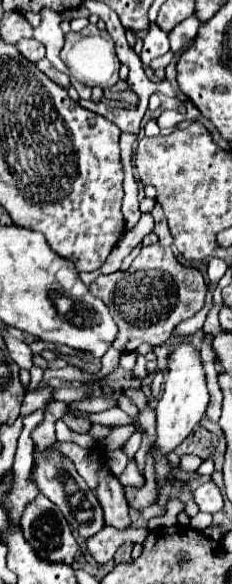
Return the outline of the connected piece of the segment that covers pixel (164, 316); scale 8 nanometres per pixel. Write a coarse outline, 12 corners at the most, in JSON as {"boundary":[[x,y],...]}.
{"boundary":[[141,247],[131,269],[89,291],[119,327],[113,347],[165,343],[203,307],[199,269],[171,247]]}

